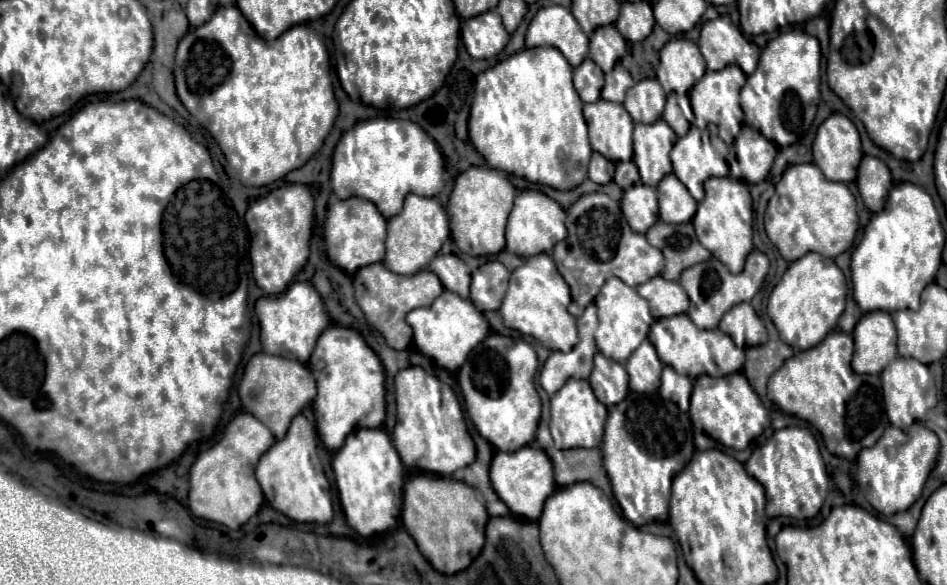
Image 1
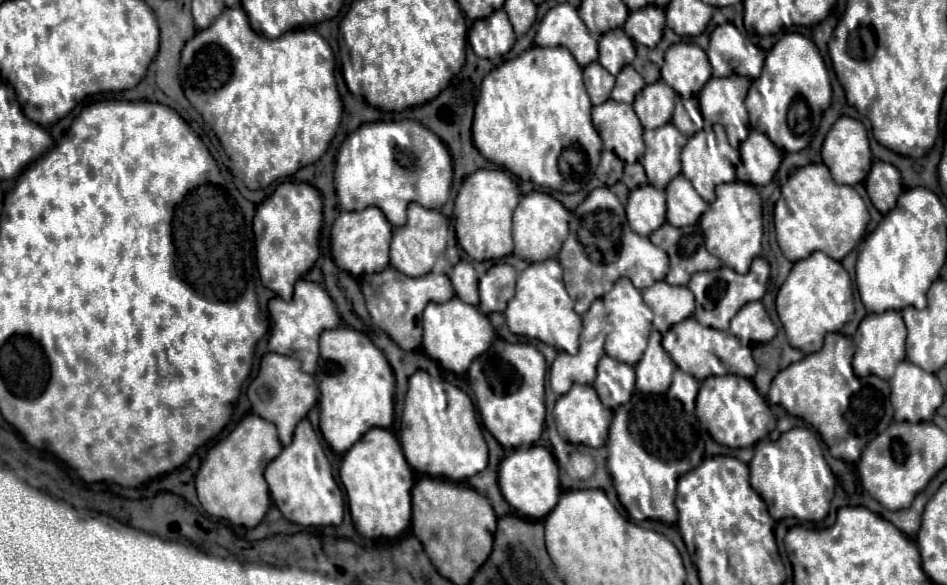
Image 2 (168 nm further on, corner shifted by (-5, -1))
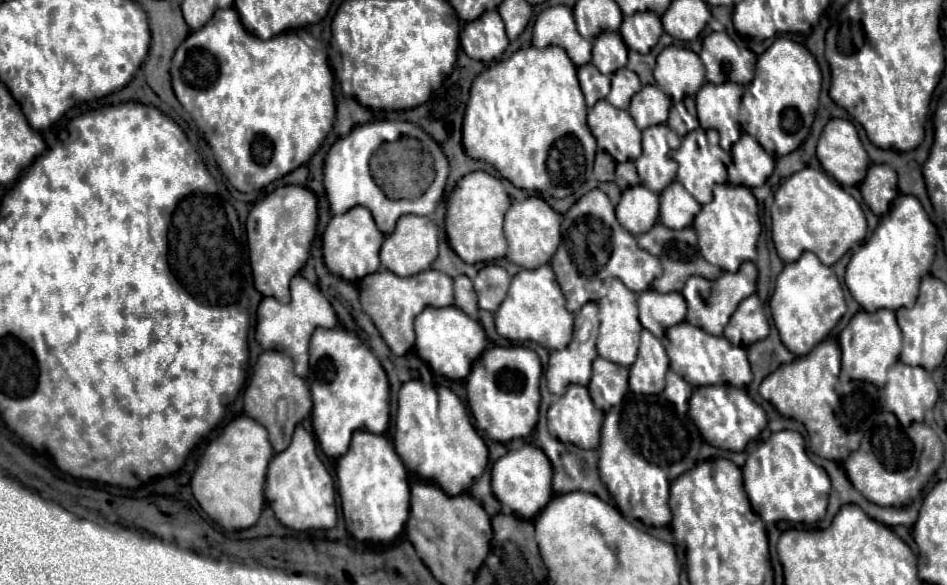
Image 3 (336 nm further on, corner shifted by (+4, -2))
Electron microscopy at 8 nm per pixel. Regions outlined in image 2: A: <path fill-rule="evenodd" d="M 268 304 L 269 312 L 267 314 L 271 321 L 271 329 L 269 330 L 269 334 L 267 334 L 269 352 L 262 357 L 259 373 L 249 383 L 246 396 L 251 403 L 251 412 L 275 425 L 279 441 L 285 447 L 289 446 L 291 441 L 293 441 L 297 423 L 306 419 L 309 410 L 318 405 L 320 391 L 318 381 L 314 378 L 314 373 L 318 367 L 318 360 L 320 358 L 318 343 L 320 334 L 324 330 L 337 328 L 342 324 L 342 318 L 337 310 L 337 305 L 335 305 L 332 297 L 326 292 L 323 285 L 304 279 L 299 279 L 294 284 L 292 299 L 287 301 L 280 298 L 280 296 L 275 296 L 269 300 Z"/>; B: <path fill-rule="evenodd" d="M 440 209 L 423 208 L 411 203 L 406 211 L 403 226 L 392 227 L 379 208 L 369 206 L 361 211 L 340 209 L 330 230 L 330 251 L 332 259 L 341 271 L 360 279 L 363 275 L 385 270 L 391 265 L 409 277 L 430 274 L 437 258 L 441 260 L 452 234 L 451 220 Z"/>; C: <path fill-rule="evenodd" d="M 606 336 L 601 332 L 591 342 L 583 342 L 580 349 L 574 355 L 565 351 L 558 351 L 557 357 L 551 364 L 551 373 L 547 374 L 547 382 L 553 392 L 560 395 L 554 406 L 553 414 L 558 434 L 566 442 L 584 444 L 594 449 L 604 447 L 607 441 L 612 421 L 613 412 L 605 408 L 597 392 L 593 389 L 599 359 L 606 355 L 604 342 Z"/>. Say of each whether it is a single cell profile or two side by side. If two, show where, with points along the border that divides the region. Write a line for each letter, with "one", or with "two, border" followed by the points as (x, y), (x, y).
A: two, border (269, 351), (296, 357), (301, 362), (301, 367), (313, 375)
B: two, border (392, 227), (388, 254), (390, 264)
C: two, border (591, 385), (576, 382), (560, 395)

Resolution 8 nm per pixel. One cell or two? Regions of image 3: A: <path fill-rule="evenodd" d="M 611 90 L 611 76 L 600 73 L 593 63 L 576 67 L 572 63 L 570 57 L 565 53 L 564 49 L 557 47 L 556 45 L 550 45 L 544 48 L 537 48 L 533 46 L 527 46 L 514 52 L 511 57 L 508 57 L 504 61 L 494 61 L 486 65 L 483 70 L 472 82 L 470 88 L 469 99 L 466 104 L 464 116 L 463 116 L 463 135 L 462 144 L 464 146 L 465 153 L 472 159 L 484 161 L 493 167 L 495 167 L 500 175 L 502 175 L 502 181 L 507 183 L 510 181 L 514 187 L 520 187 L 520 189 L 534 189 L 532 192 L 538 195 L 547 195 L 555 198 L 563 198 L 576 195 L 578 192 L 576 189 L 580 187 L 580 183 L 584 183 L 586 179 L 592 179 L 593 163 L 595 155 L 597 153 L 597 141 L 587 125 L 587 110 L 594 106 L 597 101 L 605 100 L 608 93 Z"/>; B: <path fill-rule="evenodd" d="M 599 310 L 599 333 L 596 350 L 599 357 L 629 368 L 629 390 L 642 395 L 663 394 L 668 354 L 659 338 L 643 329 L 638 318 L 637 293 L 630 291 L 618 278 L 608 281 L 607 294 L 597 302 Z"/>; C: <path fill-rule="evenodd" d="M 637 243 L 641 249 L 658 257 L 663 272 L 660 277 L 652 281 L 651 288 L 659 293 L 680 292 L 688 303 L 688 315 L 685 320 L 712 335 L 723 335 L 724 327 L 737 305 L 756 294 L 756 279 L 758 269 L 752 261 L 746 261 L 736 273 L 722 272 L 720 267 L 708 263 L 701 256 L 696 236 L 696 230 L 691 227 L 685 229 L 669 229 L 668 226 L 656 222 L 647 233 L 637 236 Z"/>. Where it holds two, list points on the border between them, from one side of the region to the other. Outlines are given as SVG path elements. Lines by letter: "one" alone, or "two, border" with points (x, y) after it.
A: two, border (577, 67), (577, 81), (583, 92), (585, 105), (588, 108)
B: two, border (642, 327), (639, 334), (636, 358), (629, 368)
C: two, border (722, 272), (714, 279), (692, 275), (678, 291)

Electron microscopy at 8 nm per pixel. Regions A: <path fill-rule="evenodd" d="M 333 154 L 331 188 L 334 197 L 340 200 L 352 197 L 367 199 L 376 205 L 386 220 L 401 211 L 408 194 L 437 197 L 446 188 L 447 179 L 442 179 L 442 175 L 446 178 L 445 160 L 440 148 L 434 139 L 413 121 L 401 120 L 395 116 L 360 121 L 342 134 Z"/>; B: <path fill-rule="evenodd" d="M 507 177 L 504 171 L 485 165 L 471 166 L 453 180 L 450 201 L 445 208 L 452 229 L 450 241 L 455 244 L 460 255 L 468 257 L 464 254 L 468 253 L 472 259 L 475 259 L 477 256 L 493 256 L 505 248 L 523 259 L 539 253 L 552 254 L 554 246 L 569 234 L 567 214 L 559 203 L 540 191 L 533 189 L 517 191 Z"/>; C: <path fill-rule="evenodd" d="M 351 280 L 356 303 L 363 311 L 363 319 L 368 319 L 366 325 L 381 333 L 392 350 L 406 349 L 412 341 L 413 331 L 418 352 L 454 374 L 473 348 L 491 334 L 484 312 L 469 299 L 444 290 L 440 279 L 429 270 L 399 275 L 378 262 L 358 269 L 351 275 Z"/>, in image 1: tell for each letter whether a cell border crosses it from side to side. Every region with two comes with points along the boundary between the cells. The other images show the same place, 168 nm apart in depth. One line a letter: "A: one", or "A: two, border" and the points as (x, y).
A: one
B: two, border (517, 191), (513, 199), (512, 208), (507, 215), (504, 230), (505, 247)
C: two, border (445, 290), (428, 306), (414, 308), (405, 316), (404, 320), (412, 330)

